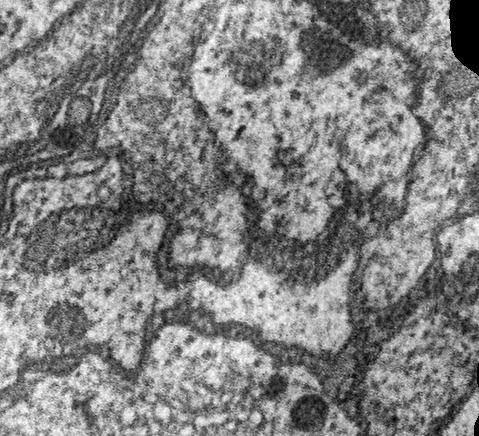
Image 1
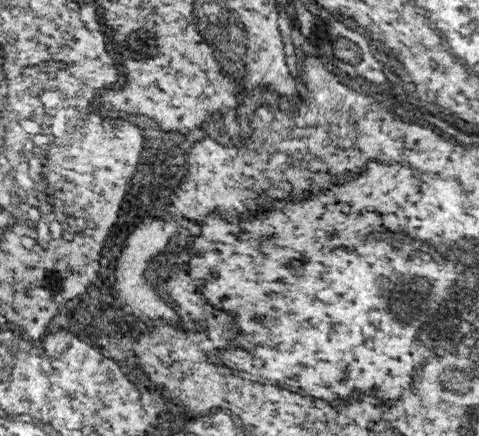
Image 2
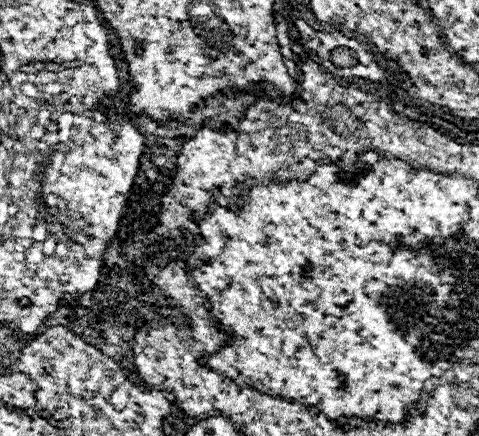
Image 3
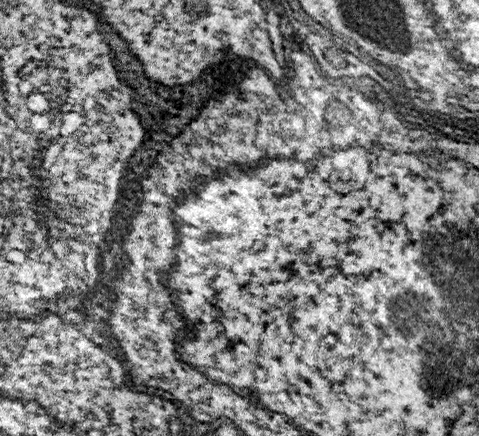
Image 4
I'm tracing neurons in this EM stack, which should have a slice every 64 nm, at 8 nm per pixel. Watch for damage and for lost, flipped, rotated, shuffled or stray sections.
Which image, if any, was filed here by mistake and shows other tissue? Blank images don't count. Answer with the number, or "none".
none

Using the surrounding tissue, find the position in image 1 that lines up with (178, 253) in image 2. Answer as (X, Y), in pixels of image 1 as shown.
(281, 267)

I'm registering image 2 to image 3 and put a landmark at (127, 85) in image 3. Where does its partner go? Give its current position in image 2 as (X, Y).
(132, 83)

